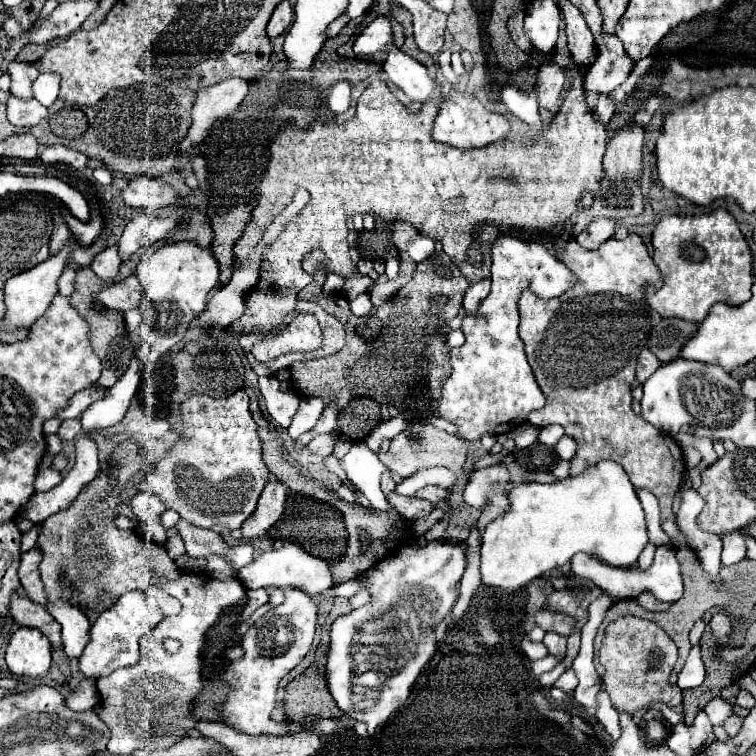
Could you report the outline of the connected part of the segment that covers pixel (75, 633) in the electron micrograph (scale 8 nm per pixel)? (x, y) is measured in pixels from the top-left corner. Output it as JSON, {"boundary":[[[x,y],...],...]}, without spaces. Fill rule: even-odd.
{"boundary":[[[65,588],[61,598],[57,602],[47,604],[47,612],[61,624],[63,628],[63,650],[69,658],[79,658],[89,642],[89,630],[91,620],[89,616],[79,608],[69,604],[71,590]]]}

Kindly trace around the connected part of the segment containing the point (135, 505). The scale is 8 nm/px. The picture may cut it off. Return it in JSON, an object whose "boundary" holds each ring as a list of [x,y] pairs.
{"boundary":[[[139,492],[133,500],[131,500],[131,510],[135,512],[135,516],[145,522],[145,518],[153,518],[153,514],[161,516],[167,506],[151,492]]]}

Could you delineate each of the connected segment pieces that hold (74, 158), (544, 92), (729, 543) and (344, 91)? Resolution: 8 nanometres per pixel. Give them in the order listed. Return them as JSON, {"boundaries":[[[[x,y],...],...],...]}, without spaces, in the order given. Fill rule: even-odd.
{"boundaries":[[[[47,146],[41,150],[41,162],[43,164],[55,164],[55,162],[61,162],[61,164],[67,164],[67,166],[73,166],[75,170],[81,170],[87,166],[87,156],[81,154],[81,152],[75,152],[75,150],[69,150],[65,146]]],[[[545,62],[537,74],[537,100],[541,110],[551,110],[559,102],[565,86],[565,72],[555,62]]],[[[731,532],[731,534],[723,534],[721,536],[723,540],[723,554],[721,554],[721,562],[725,566],[731,566],[731,564],[737,564],[745,558],[745,552],[747,552],[747,546],[745,546],[745,538],[741,532]]],[[[339,82],[329,92],[329,108],[335,114],[343,114],[351,106],[351,86],[347,82]]]]}

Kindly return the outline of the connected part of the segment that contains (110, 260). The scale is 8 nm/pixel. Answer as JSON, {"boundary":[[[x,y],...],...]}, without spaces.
{"boundary":[[[111,246],[103,252],[99,252],[95,256],[95,260],[91,262],[91,270],[95,272],[95,276],[99,280],[115,278],[117,272],[119,272],[119,266],[121,266],[121,260],[119,260],[119,254],[117,254],[117,246]]]}

